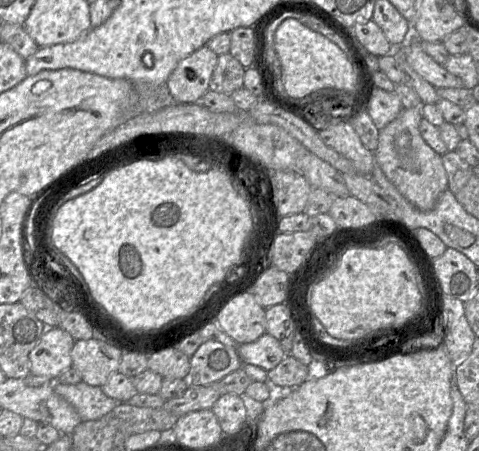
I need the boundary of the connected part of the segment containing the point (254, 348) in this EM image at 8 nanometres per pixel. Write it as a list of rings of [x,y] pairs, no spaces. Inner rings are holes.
[[[265,333],[256,341],[237,346],[243,364],[252,364],[265,371],[274,369],[286,356],[280,342]]]

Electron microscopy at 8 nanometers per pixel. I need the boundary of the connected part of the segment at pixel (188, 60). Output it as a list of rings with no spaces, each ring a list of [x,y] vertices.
[[[202,46],[182,59],[166,81],[166,89],[175,103],[198,103],[209,90],[218,55]]]

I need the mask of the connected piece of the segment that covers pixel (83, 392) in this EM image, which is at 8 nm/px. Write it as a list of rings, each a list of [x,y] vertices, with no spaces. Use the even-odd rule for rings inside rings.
[[[56,380],[54,390],[75,408],[82,421],[98,420],[120,404],[107,396],[101,387],[91,386],[83,381],[64,384]]]

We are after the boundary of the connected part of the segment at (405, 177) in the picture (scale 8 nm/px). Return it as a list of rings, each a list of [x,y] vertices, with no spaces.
[[[421,101],[413,108],[403,109],[393,121],[379,130],[378,147],[374,155],[386,178],[410,203],[421,211],[431,211],[440,195],[448,189],[448,177],[442,155],[434,151],[420,134],[423,105]]]

